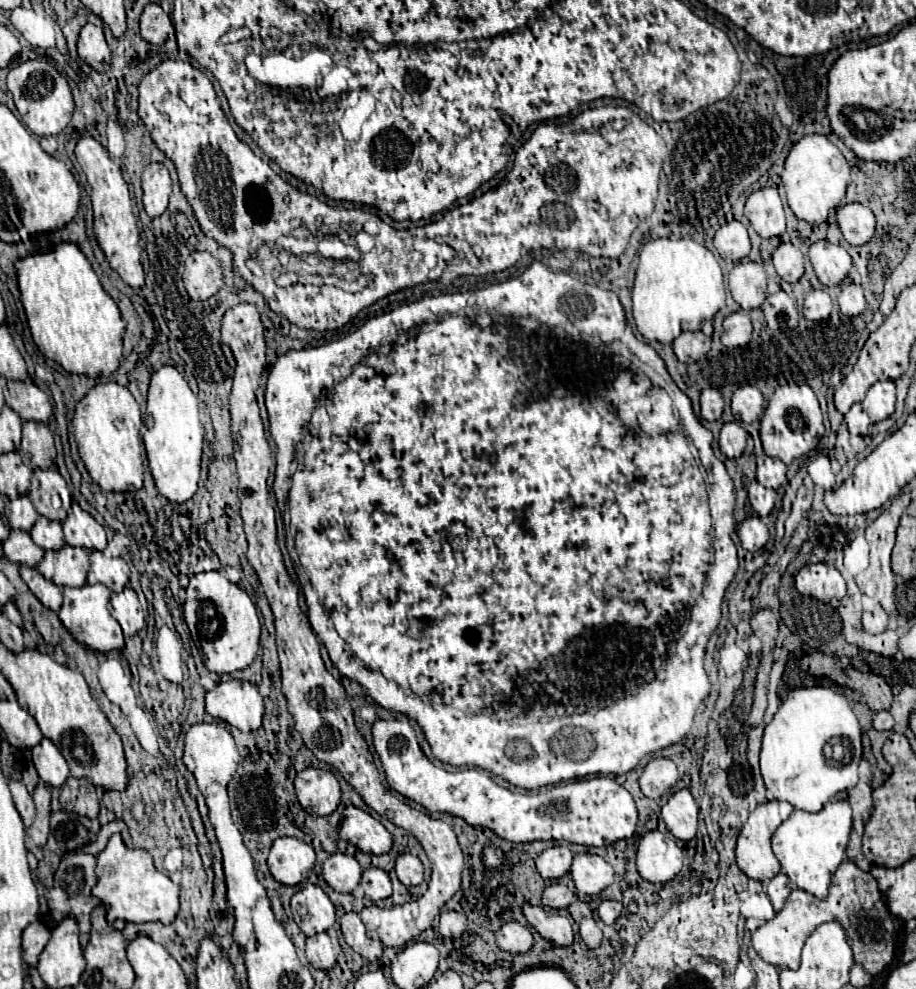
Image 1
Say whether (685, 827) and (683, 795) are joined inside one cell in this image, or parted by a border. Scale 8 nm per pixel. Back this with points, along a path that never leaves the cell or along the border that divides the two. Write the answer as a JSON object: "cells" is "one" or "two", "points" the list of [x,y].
{"cells":"one","points":[[678,812]]}

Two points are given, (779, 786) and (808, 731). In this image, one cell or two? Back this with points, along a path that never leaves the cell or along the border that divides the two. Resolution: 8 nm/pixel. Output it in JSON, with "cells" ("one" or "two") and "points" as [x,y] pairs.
{"cells":"one","points":[[793,759]]}

